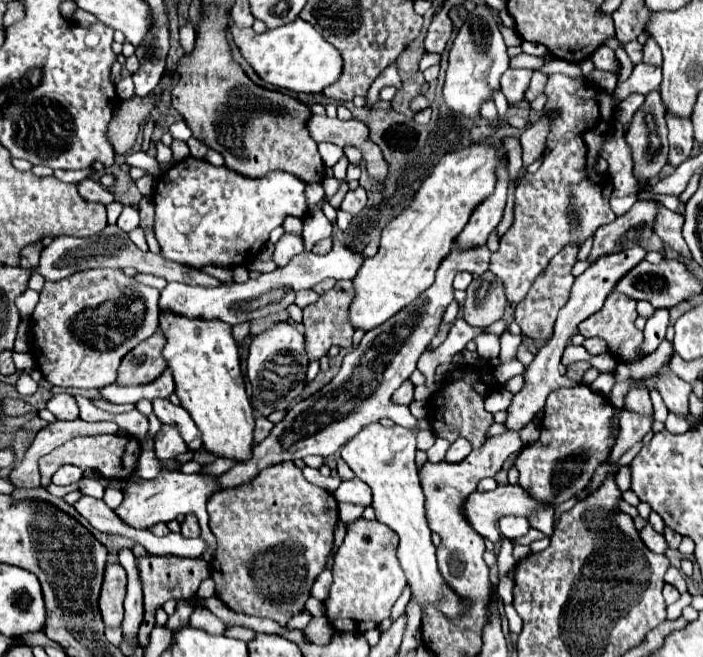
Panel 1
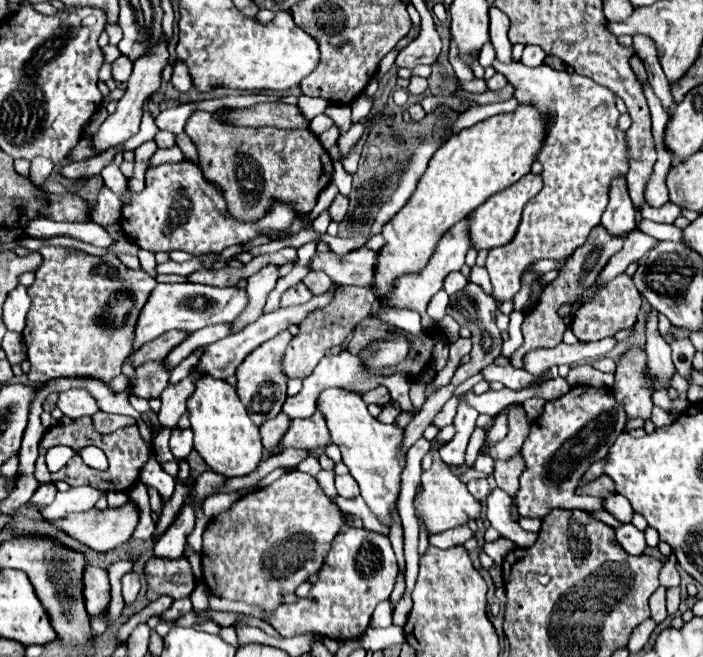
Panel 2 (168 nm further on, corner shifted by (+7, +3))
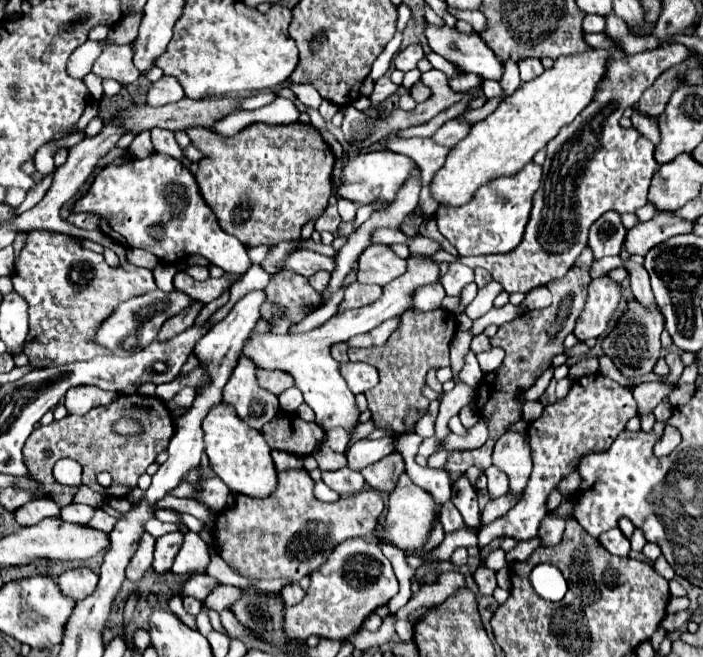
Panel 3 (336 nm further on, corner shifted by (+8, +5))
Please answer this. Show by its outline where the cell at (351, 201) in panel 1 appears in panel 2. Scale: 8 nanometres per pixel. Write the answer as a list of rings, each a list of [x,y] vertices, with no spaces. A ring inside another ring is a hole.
[[[337,194],[337,196],[335,196],[335,200],[333,200],[333,204],[331,204],[331,208],[329,208],[329,212],[331,212],[331,220],[341,222],[341,220],[345,218],[345,214],[347,214],[347,206],[349,206],[347,196]]]

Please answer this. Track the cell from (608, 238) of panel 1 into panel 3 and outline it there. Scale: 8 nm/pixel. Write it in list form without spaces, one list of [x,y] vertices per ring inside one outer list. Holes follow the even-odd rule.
[[[586,248],[576,264],[568,270],[568,274],[560,280],[552,280],[548,290],[554,294],[554,302],[542,310],[528,310],[522,316],[514,318],[508,324],[502,324],[496,336],[490,338],[492,346],[500,346],[506,350],[506,358],[498,370],[484,374],[482,382],[486,386],[478,386],[476,408],[482,418],[488,420],[488,442],[472,452],[452,452],[444,464],[444,470],[452,474],[452,484],[466,472],[466,468],[488,468],[492,464],[492,450],[496,440],[522,418],[522,394],[538,380],[538,376],[552,366],[552,358],[562,354],[564,338],[574,330],[576,318],[580,316],[584,302],[586,302],[586,288],[590,284],[590,264],[592,264],[592,250]]]

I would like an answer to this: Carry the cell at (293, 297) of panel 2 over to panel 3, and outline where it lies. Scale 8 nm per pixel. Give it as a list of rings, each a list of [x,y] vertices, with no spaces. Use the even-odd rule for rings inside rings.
[[[282,270],[274,274],[264,288],[266,300],[260,306],[260,318],[272,322],[274,334],[288,334],[290,326],[302,322],[304,306],[320,306],[320,292],[316,292],[308,278]]]

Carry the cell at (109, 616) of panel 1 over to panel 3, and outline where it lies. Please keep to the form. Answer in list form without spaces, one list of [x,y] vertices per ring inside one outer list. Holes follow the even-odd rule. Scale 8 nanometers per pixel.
[[[90,568],[66,570],[58,576],[58,584],[64,590],[64,594],[76,602],[90,596],[96,590],[96,582],[98,582],[98,576]]]

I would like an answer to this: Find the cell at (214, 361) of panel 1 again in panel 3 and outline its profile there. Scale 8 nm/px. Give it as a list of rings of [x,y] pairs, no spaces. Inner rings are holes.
[[[218,404],[204,418],[204,442],[206,454],[210,458],[210,466],[218,478],[230,488],[234,494],[244,494],[250,498],[266,498],[276,490],[278,472],[274,468],[274,460],[270,456],[270,446],[264,440],[262,432],[250,428],[242,422],[230,406]]]

